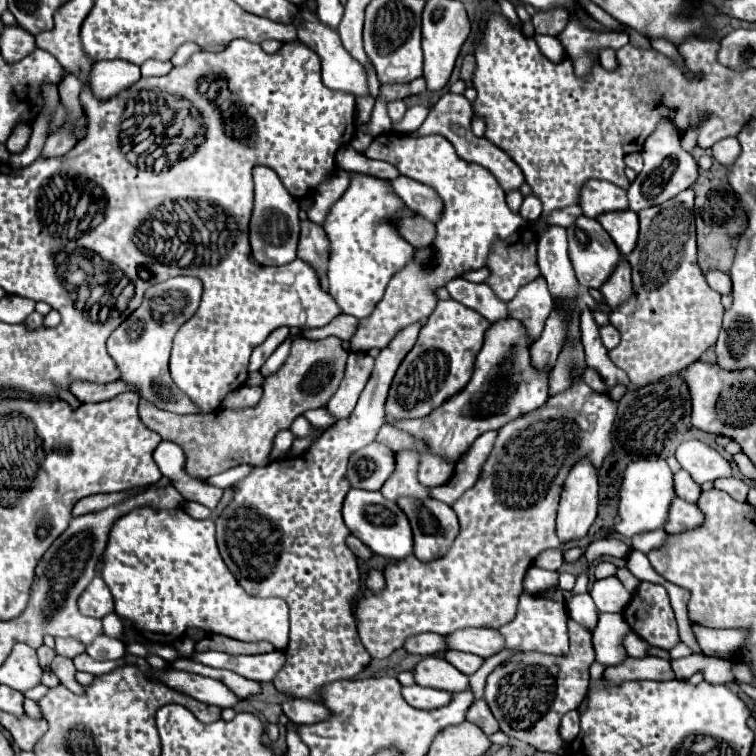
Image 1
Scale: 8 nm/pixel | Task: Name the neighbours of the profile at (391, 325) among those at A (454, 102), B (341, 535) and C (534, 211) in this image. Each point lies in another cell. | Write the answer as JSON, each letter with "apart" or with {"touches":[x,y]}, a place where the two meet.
{"A":{"touches":[460,156]},"B":{"touches":[399,332]},"C":{"touches":[522,218]}}

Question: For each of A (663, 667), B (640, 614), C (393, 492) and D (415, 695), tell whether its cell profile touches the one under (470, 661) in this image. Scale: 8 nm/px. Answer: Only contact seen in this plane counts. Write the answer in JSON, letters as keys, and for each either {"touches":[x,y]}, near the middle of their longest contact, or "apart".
{"A":"apart","B":"apart","C":"apart","D":"apart"}

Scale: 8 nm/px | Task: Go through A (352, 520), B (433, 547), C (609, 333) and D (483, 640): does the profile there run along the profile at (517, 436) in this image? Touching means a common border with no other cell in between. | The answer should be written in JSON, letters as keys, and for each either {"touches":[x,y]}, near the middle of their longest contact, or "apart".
{"A":{"touches":[402,559]},"B":{"touches":[450,546]},"C":"apart","D":{"touches":[474,627]}}

